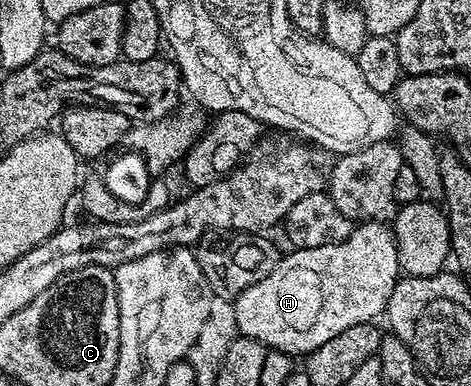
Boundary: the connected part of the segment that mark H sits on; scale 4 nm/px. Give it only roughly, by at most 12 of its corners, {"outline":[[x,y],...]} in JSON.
{"outline":[[395,233],[288,250],[233,303],[244,338],[306,357],[386,312]]}

